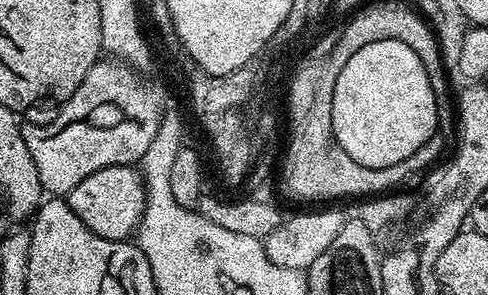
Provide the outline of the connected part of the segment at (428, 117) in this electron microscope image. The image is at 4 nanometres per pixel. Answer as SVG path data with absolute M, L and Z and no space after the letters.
M381 40L356 50L356 54L344 62L340 78L336 78L336 90L332 94L332 130L336 142L362 166L388 167L403 162L409 155L419 155L438 128L438 116L440 110L424 62L420 62L416 50L402 40Z

